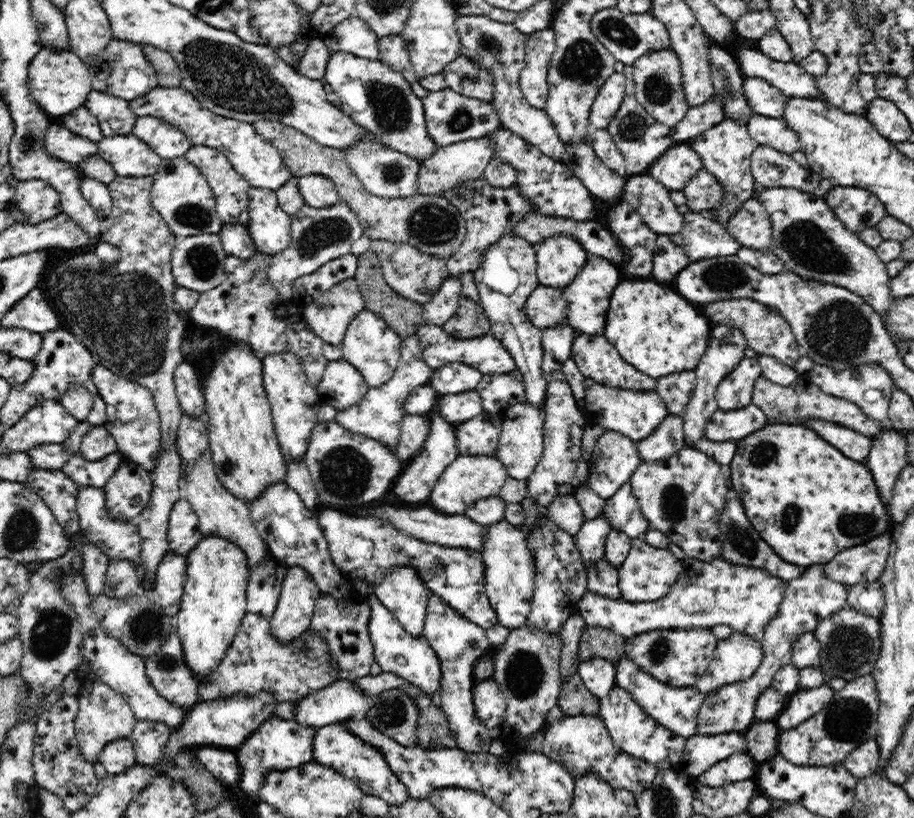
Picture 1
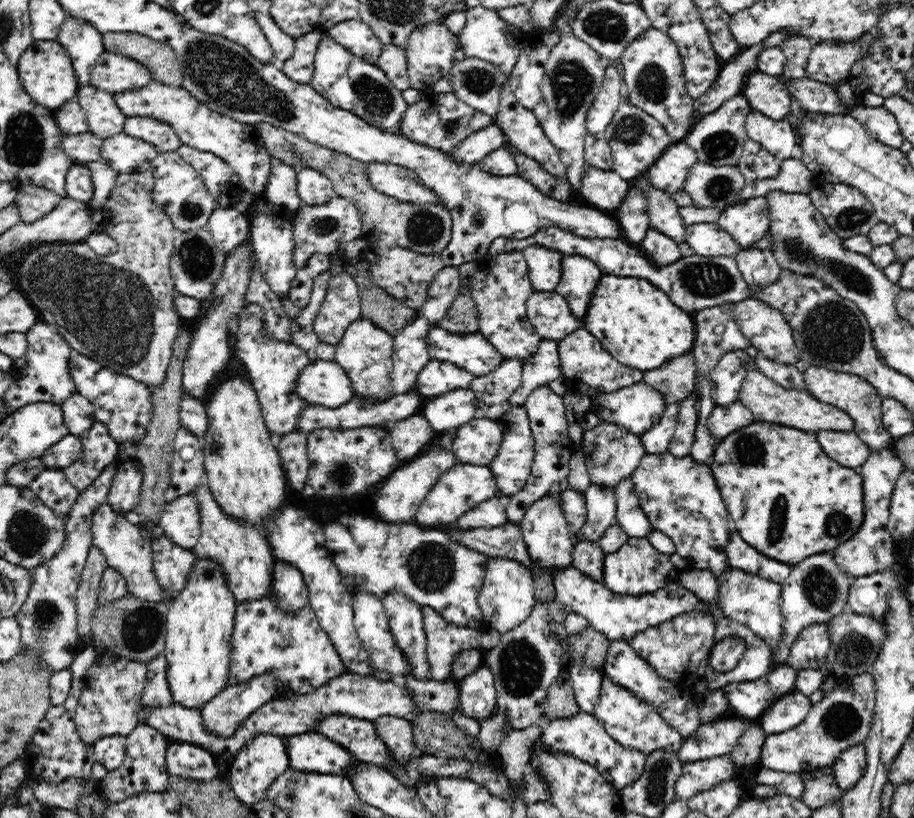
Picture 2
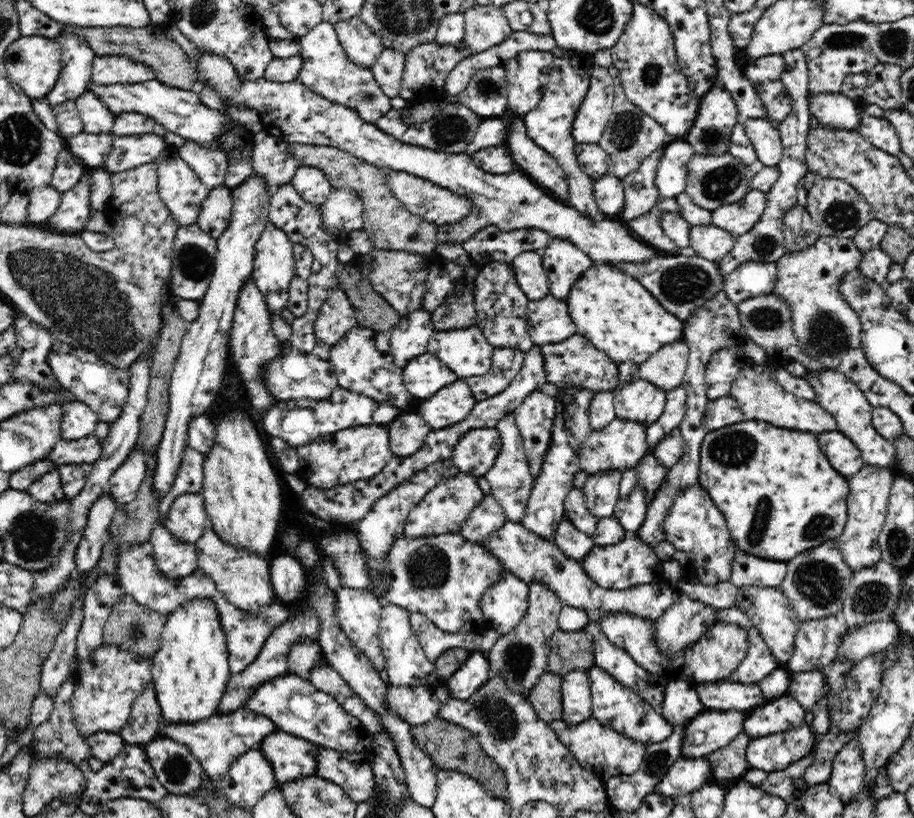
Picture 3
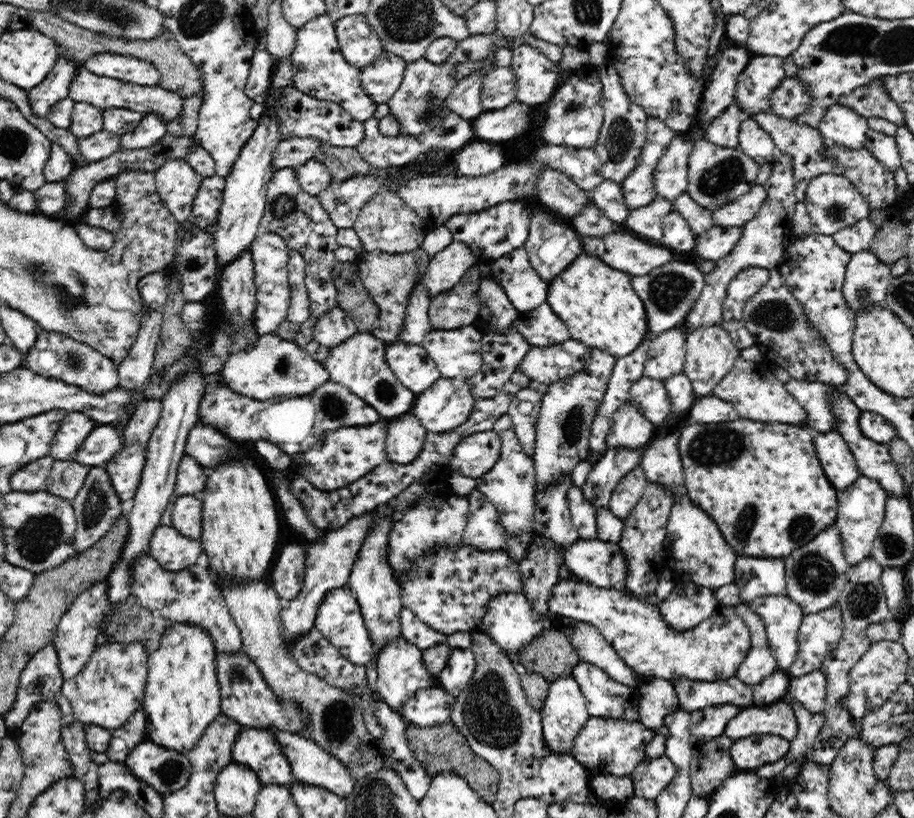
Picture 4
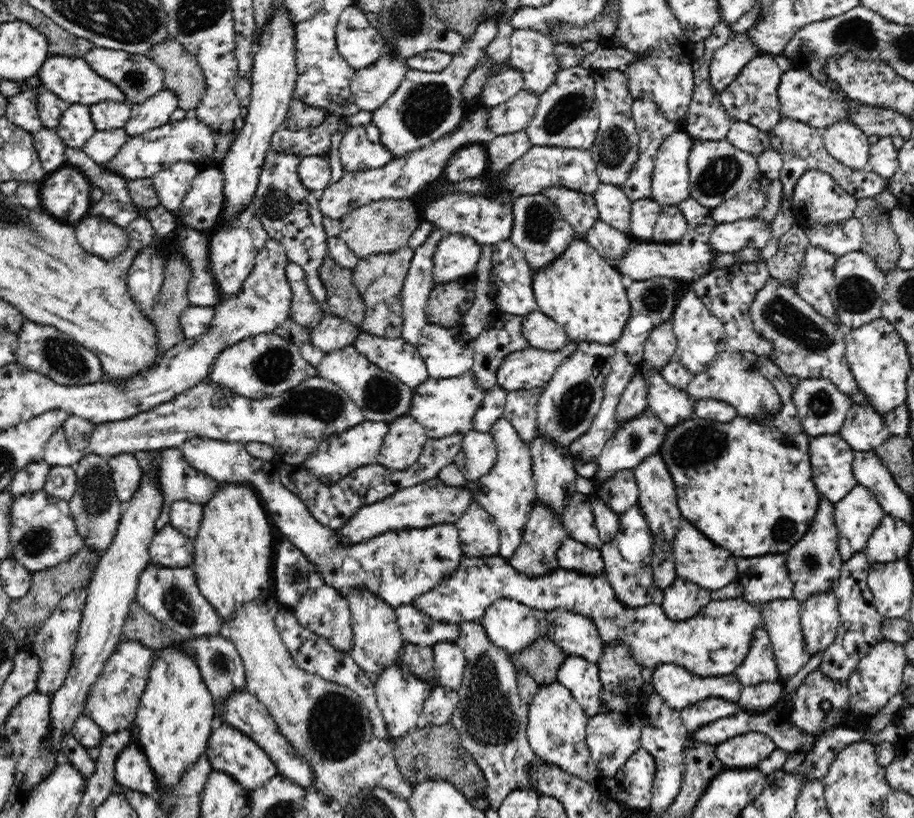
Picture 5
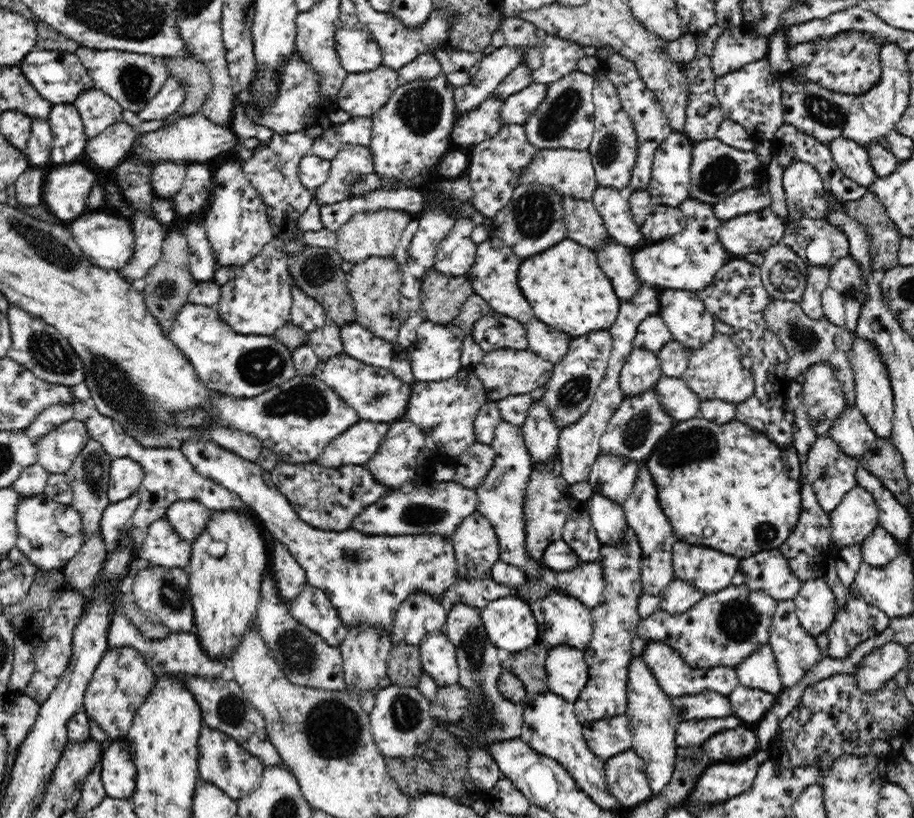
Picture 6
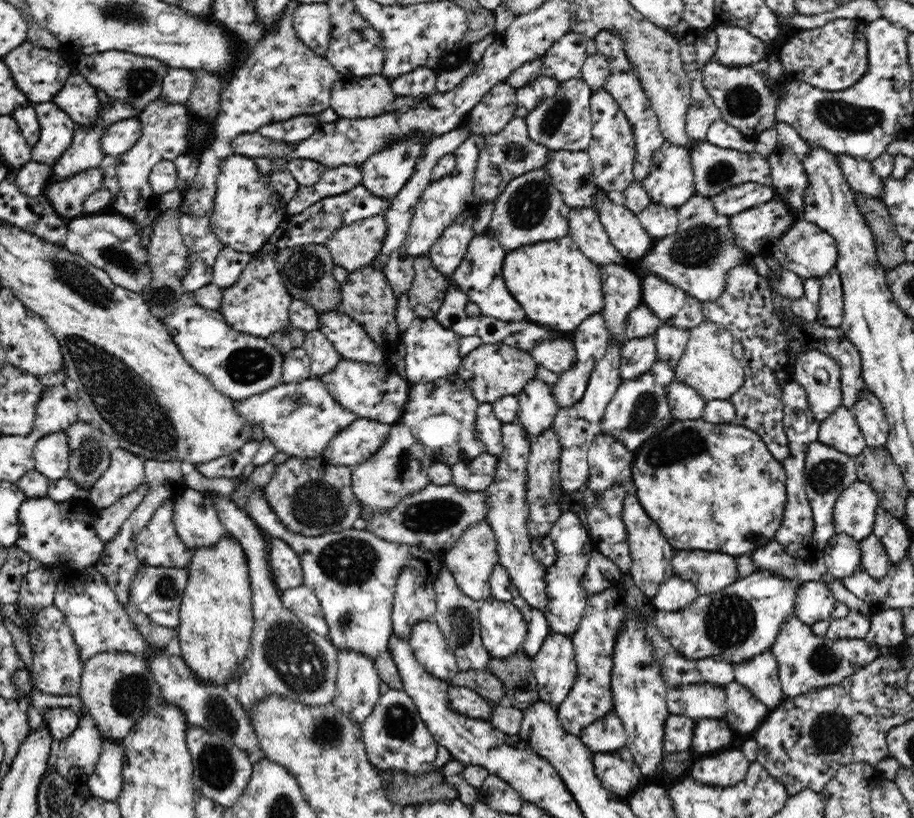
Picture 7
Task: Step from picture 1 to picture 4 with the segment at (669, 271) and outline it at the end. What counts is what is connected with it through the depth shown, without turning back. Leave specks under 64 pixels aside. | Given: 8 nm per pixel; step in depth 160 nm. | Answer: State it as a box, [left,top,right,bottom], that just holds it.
[570,197,672,242]

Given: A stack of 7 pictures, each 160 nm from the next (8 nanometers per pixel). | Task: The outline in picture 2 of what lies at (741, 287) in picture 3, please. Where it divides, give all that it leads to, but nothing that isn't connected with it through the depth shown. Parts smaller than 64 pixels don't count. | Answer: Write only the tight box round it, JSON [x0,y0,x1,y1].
[734,248,781,296]

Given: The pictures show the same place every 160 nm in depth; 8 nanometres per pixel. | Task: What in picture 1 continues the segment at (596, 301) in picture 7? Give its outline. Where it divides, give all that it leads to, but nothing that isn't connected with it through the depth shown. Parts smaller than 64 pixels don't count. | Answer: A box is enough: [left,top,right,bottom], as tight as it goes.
[603,276,712,379]

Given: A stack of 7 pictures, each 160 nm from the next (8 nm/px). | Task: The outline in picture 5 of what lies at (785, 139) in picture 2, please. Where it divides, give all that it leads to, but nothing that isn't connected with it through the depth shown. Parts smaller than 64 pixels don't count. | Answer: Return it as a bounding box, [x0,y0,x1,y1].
[726,120,772,155]

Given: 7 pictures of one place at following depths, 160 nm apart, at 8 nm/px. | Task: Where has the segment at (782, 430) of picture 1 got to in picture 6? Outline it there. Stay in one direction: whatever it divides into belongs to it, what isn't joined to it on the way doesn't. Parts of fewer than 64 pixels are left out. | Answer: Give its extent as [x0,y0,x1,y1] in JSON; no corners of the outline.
[641,418,801,559]

